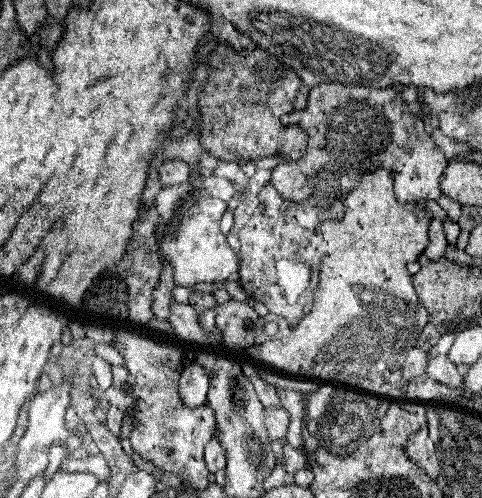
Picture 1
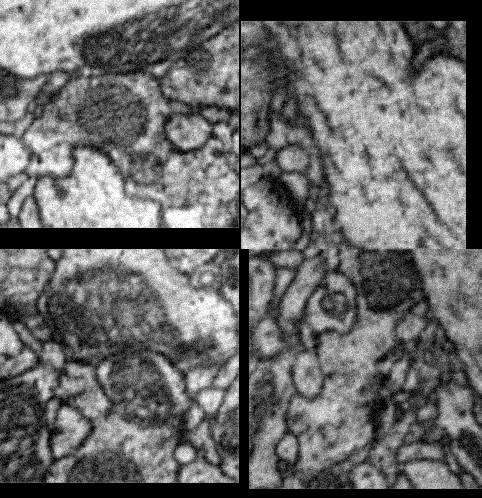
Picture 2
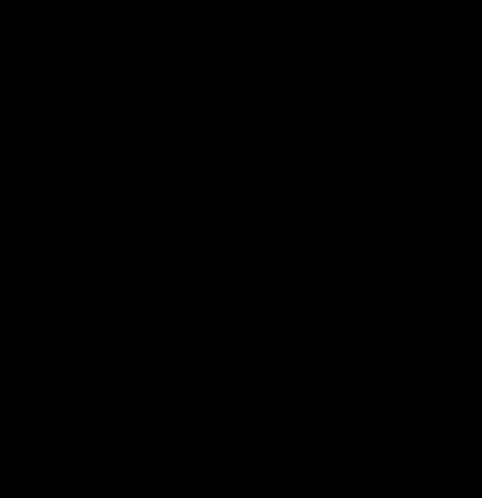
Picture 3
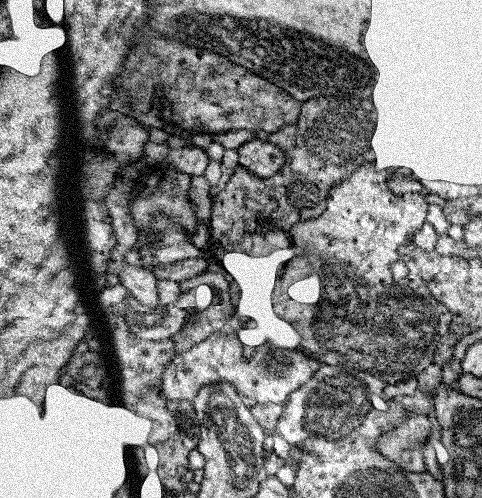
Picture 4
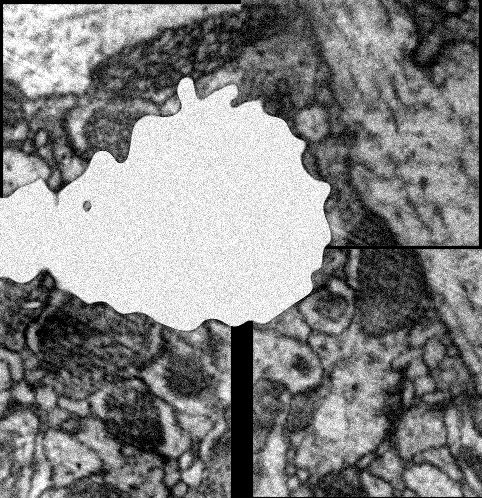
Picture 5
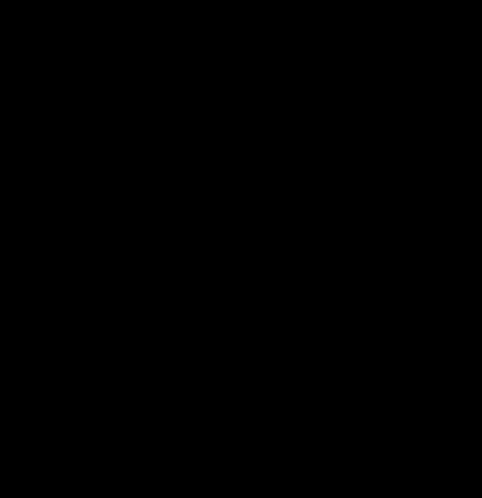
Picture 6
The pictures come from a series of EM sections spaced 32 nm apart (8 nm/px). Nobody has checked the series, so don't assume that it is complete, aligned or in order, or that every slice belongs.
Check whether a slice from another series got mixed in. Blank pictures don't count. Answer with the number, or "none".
none

